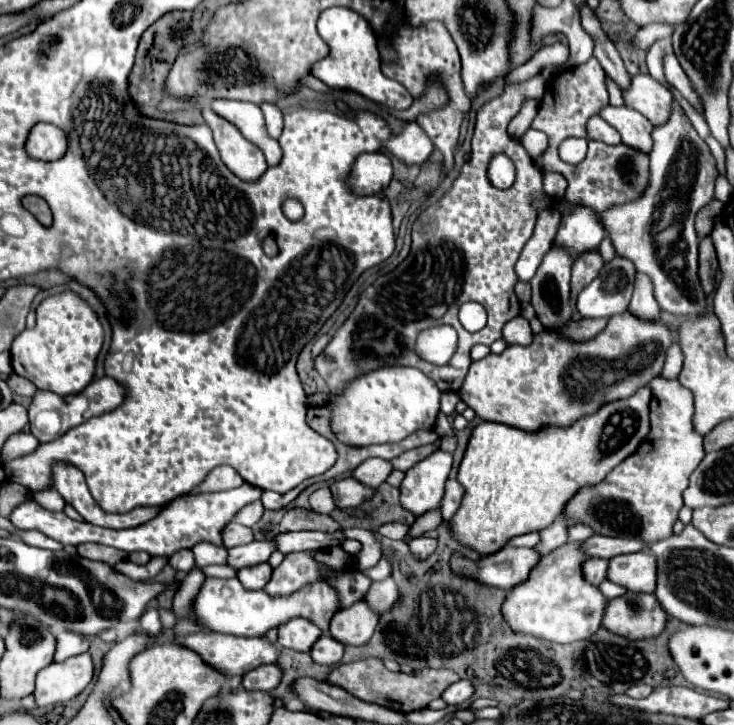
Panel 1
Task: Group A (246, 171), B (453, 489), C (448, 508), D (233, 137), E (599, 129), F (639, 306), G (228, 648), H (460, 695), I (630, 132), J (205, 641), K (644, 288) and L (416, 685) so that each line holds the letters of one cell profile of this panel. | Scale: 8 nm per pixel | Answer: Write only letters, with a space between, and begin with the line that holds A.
A D
B C
E
F K
G J
H
I
L

